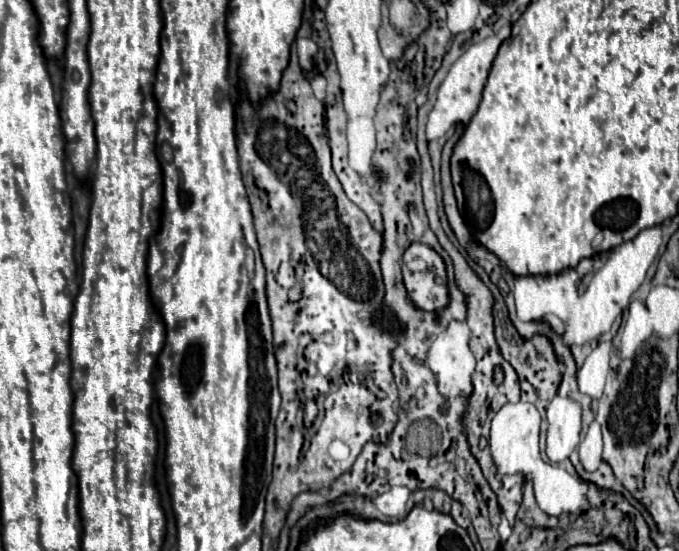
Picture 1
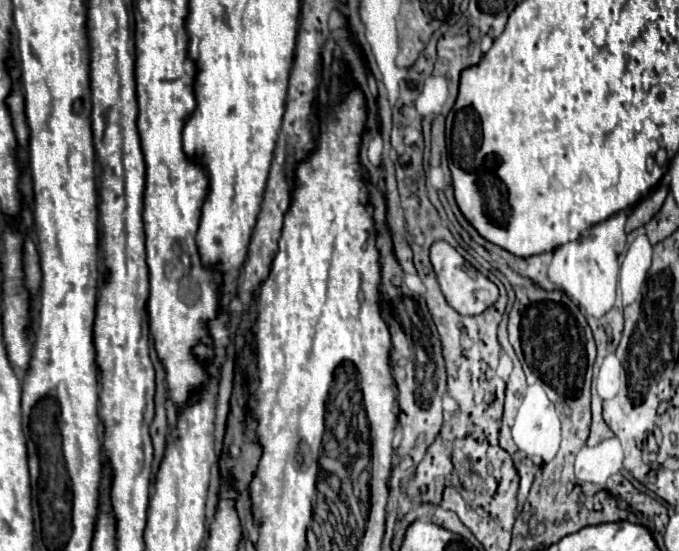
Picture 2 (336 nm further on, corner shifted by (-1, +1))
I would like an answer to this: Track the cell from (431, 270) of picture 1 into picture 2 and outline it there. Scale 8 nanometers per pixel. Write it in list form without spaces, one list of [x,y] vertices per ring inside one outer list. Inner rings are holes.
[[[436,241],[430,247],[430,263],[434,267],[434,273],[438,277],[440,289],[444,293],[446,303],[458,311],[460,315],[478,315],[482,311],[486,311],[496,299],[498,299],[498,287],[484,277],[480,271],[476,271],[452,245],[448,245],[446,241]]]

